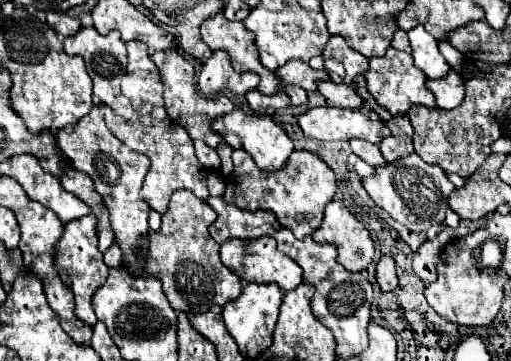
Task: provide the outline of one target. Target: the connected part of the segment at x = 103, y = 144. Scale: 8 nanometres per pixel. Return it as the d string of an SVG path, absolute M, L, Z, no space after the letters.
M93 106L91 112L75 124L75 128L65 128L63 132L57 134L57 144L61 152L71 160L71 166L87 172L93 180L95 190L101 194L109 214L111 214L111 228L115 232L115 242L123 252L121 264L123 268L129 270L131 276L141 276L143 264L147 258L147 216L149 216L149 206L145 200L139 198L139 190L143 186L143 178L149 170L149 160L147 156L131 150L125 146L121 140L117 140L111 130L107 128L103 114L99 106Z

